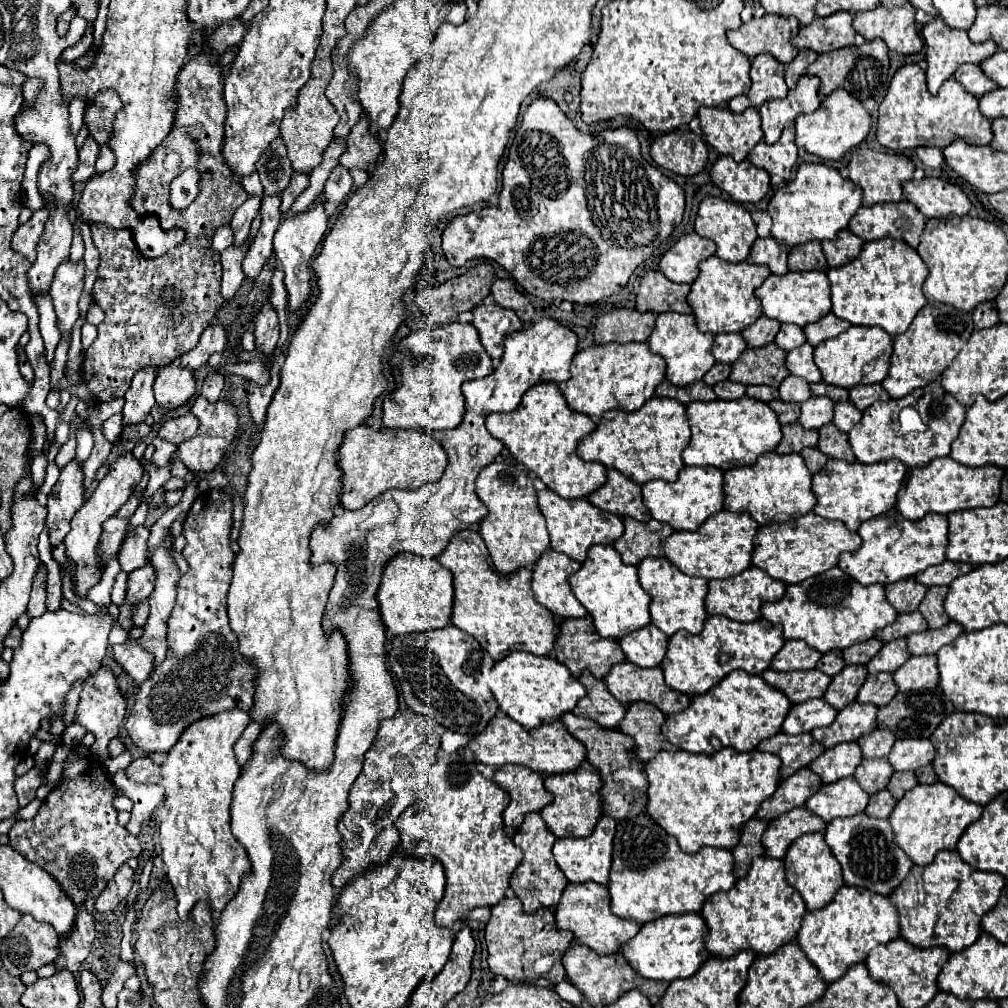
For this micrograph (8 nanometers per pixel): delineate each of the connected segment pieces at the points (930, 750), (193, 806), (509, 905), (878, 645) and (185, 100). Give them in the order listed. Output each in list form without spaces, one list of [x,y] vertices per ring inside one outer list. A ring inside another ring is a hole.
[[[905,738],[897,740],[891,754],[889,762],[893,764],[895,770],[917,770],[921,766],[927,766],[935,758],[935,746],[929,740],[923,738]]]
[[[241,710],[221,712],[217,718],[195,722],[195,726],[185,730],[181,742],[169,752],[169,758],[161,768],[165,788],[159,824],[161,856],[177,896],[177,914],[181,920],[189,918],[189,912],[197,902],[207,902],[211,912],[221,912],[239,892],[241,878],[251,872],[247,852],[235,840],[229,826],[233,784],[241,774],[233,746],[249,722],[249,712]]]
[[[503,898],[491,910],[491,920],[487,922],[487,928],[485,928],[485,942],[489,950],[491,972],[501,974],[511,982],[529,982],[533,978],[539,978],[533,972],[533,964],[543,956],[551,956],[551,958],[557,956],[557,962],[553,964],[553,968],[543,976],[553,984],[567,980],[561,958],[565,950],[573,944],[573,934],[555,928],[555,914],[549,908],[537,910],[535,914],[525,914],[519,898]]]
[[[871,638],[871,640],[865,640],[865,642],[845,648],[843,656],[845,656],[847,664],[867,664],[881,648],[883,648],[883,642],[877,638]]]
[[[205,52],[197,54],[187,66],[177,76],[175,84],[175,100],[177,100],[177,110],[173,116],[171,132],[167,138],[157,146],[145,162],[139,162],[135,168],[135,188],[129,198],[129,206],[139,212],[141,216],[145,214],[155,214],[159,222],[171,222],[177,228],[183,228],[185,242],[173,252],[155,258],[155,260],[145,260],[141,258],[139,250],[135,248],[133,236],[123,234],[123,230],[115,230],[105,224],[91,224],[93,232],[93,242],[97,250],[101,252],[101,264],[99,264],[99,276],[93,286],[93,300],[95,304],[105,312],[105,320],[97,326],[99,336],[91,344],[91,348],[85,350],[83,366],[81,366],[81,376],[85,386],[91,392],[91,398],[99,402],[109,402],[115,398],[123,398],[125,392],[131,386],[131,380],[135,372],[143,368],[159,368],[165,364],[175,362],[181,358],[185,352],[193,350],[199,342],[199,336],[203,330],[209,326],[213,316],[219,312],[223,306],[221,298],[221,264],[219,264],[219,252],[211,248],[211,238],[217,228],[229,226],[235,210],[247,200],[247,192],[241,186],[241,180],[235,180],[229,166],[223,160],[221,148],[223,148],[223,122],[225,122],[225,102],[223,102],[223,80],[221,80],[221,68],[217,64],[217,56],[207,56]],[[197,166],[201,170],[201,194],[197,196],[195,208],[185,208],[185,210],[173,210],[169,206],[169,182],[181,174],[185,168]]]

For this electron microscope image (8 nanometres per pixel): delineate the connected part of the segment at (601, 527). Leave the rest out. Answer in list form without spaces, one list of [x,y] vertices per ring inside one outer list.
[[[553,490],[539,492],[539,508],[547,520],[547,530],[551,536],[551,548],[555,552],[567,554],[577,562],[585,562],[587,550],[593,544],[613,544],[617,538],[623,536],[623,520],[615,514],[609,514],[589,500],[565,500],[557,496]]]

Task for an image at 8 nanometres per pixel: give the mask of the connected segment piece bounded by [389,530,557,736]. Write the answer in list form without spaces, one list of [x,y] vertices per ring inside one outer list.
[[[475,530],[457,532],[455,538],[449,542],[449,546],[445,548],[445,552],[439,556],[439,562],[445,568],[449,568],[455,578],[453,582],[455,604],[453,604],[451,624],[439,630],[405,634],[405,636],[393,638],[389,646],[389,668],[395,674],[399,688],[403,692],[403,698],[411,710],[435,718],[447,730],[467,734],[467,736],[477,736],[485,730],[485,726],[495,718],[499,710],[499,704],[493,692],[489,692],[487,688],[479,688],[477,684],[483,670],[491,670],[495,660],[501,660],[515,650],[531,652],[537,656],[549,656],[553,652],[553,644],[557,638],[555,616],[545,606],[535,602],[535,596],[531,590],[531,572],[527,568],[513,572],[513,576],[505,576],[495,570],[483,538]]]

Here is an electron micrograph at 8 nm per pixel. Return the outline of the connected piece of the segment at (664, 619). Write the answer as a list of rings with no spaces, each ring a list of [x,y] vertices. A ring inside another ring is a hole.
[[[645,558],[645,562],[641,562],[637,570],[639,570],[639,582],[643,590],[649,592],[649,596],[653,598],[651,600],[651,624],[661,628],[661,632],[665,632],[667,636],[673,636],[677,630],[701,634],[703,622],[707,618],[707,612],[705,612],[707,580],[683,574],[667,558]]]

